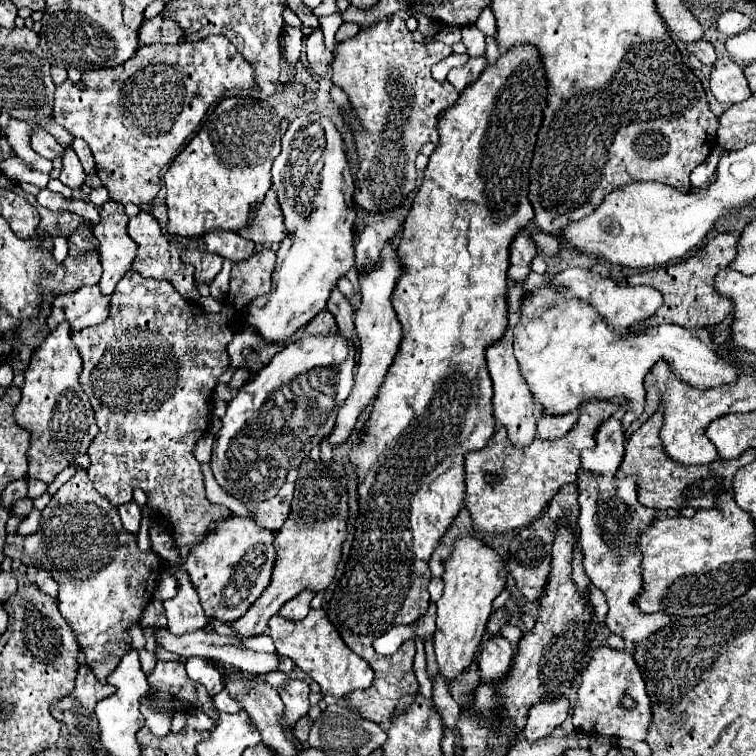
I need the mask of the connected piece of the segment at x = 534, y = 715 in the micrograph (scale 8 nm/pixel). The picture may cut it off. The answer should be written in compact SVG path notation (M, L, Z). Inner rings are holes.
M557 698L557 700L535 704L529 710L523 736L529 738L529 742L537 742L539 738L551 736L551 732L567 718L567 712L569 712L567 698Z

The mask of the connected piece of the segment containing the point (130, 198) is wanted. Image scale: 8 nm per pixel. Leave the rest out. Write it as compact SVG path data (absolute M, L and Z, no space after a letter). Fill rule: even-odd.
M207 36L199 42L181 44L151 44L141 46L129 62L117 68L89 70L79 82L65 80L55 90L55 122L69 130L73 136L83 138L97 162L97 176L109 190L111 200L119 204L147 204L151 202L161 184L159 174L175 158L179 148L195 134L207 110L217 104L229 90L255 88L255 72L251 64L237 52L225 36Z

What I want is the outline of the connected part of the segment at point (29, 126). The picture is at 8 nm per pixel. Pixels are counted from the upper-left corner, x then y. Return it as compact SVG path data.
M9 120L9 126L1 132L1 134L5 134L5 138L7 138L7 142L9 142L9 146L13 148L13 152L15 152L15 156L19 156L19 158L23 158L31 168L35 168L35 170L39 170L39 172L45 172L45 174L49 174L51 170L53 170L53 166L51 166L51 162L49 160L45 160L45 158L39 158L39 154L31 148L31 130L35 130L35 126L39 126L37 122L25 122L25 120Z

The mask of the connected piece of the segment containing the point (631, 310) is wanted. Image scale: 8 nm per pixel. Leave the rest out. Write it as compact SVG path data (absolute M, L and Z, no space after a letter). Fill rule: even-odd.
M567 268L553 276L551 286L543 286L533 290L521 300L519 312L521 320L515 326L515 340L513 340L513 352L519 362L521 374L531 390L533 404L547 416L563 416L573 410L579 410L583 402L589 400L611 400L615 396L623 396L629 406L625 410L625 416L621 418L621 426L627 430L633 420L637 420L645 406L645 388L643 380L647 372L659 362L665 360L669 364L669 370L687 386L691 388L715 388L721 384L733 384L737 382L739 370L733 362L727 362L717 350L713 350L711 344L703 342L701 336L695 332L683 328L683 326L655 326L645 328L643 332L629 332L627 328L633 322L639 322L643 318L649 318L655 314L655 310L663 304L661 292L647 286L619 286L611 278L595 276L591 270L583 268ZM561 286L565 286L561 294Z

